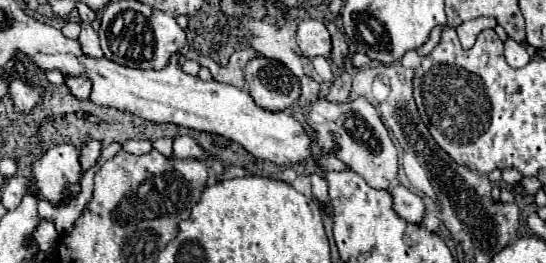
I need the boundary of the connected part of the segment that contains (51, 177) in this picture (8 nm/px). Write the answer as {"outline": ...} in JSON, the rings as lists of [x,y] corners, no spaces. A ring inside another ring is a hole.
{"outline":[[[56,145],[48,149],[32,167],[32,177],[38,183],[40,197],[52,205],[68,205],[80,193],[82,167],[78,151],[72,145]]]}

